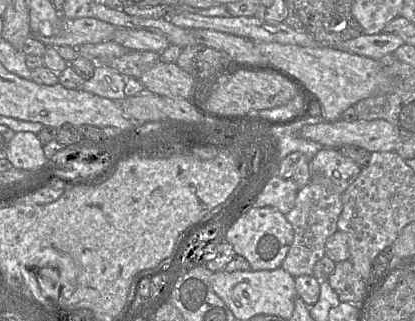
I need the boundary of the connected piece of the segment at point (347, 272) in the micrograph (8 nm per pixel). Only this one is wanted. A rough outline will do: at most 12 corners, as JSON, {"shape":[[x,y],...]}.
{"shape":[[348,259],[328,282],[340,302],[366,299],[366,283]]}

